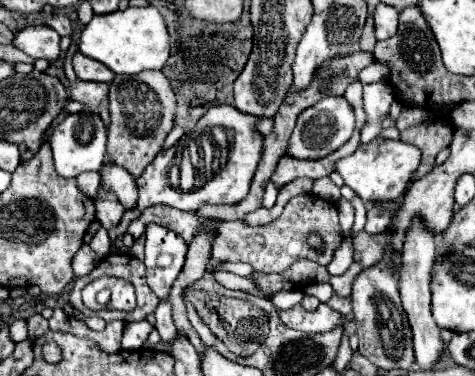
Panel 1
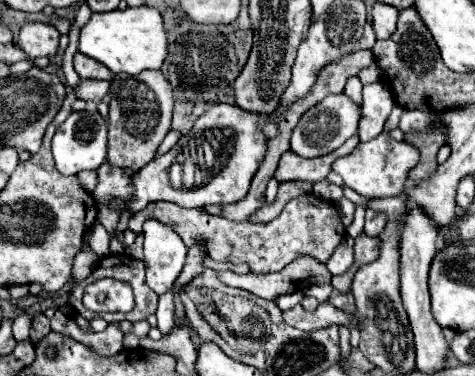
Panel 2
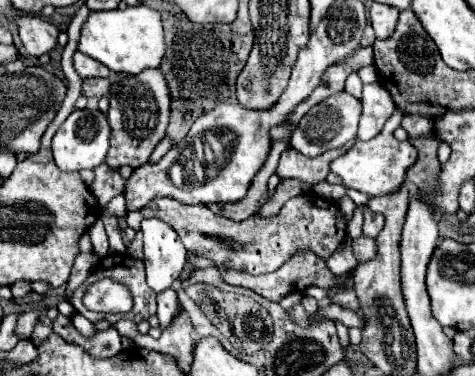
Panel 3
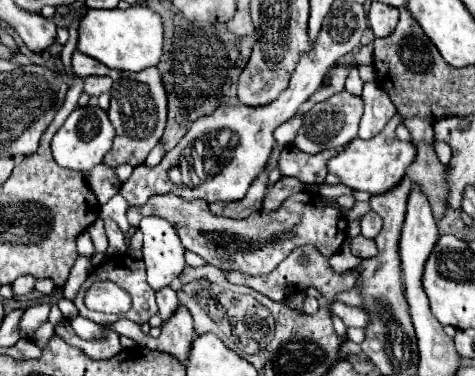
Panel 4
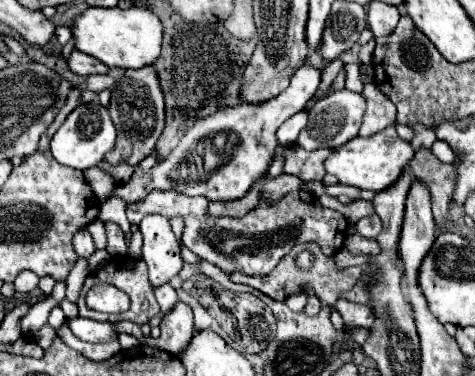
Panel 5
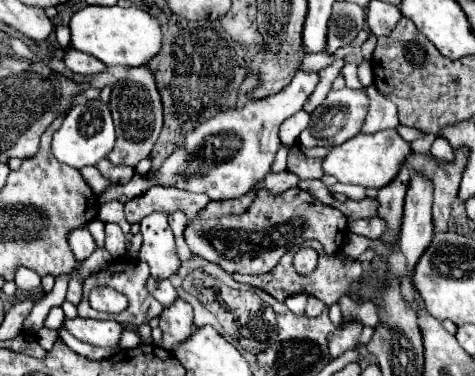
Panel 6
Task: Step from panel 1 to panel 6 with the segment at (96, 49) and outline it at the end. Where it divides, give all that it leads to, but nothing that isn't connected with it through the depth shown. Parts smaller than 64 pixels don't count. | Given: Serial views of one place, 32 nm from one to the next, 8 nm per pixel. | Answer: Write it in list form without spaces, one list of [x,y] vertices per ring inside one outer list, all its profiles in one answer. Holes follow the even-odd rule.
[[[84,6],[70,18],[70,32],[72,32],[72,48],[86,52],[106,66],[126,64],[126,66],[142,66],[160,50],[160,24],[148,12],[130,6]]]

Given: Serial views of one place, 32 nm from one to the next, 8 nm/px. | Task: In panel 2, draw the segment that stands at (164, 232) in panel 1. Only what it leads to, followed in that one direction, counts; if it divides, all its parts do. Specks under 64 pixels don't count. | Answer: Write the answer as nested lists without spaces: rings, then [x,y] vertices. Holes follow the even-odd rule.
[[[158,220],[144,222],[144,264],[146,264],[146,284],[156,292],[164,294],[180,276],[184,260],[186,260],[186,246],[180,236],[160,224]]]

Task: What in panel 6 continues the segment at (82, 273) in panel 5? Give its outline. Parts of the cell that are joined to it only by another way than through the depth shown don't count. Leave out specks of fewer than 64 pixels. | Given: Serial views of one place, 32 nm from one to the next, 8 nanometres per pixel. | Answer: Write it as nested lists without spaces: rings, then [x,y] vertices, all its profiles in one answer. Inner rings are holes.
[[[72,278],[70,284],[68,284],[68,292],[66,292],[66,300],[72,302],[72,304],[78,304],[82,298],[82,282]]]

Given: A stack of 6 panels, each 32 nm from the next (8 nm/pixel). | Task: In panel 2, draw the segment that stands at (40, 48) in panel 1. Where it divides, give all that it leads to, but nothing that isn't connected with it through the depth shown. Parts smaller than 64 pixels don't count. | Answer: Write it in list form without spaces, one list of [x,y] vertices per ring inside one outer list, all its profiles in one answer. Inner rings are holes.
[[[24,22],[20,28],[18,44],[30,58],[52,56],[58,50],[58,32],[46,22]]]

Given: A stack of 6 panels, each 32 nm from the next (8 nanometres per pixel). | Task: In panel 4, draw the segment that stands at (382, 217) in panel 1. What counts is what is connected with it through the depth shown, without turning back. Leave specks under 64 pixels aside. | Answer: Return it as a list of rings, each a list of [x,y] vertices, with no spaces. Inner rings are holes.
[[[368,212],[360,220],[360,234],[366,238],[376,238],[378,232],[382,230],[382,218],[376,212]]]

